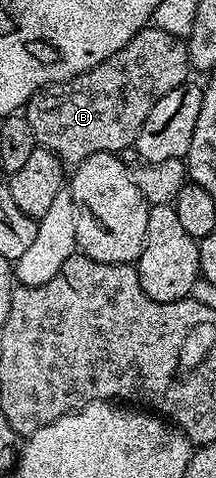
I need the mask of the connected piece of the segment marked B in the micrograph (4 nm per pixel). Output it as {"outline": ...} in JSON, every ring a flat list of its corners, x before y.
{"outline":[[149,26,134,34,134,38,130,38,130,42,118,50,118,54,110,54,106,62,94,66,89,72,83,72,81,76,62,84,48,84,38,89,26,105,30,130,34,130,39,147,48,148,68,166,78,165,88,156,99,152,123,153,123,148,131,149,135,145,142,122,146,122,146,114,154,110,154,102,158,102,162,94,170,94,174,86,185,83,189,79,188,72,187,43,179,36,166,34,166,30]]}

